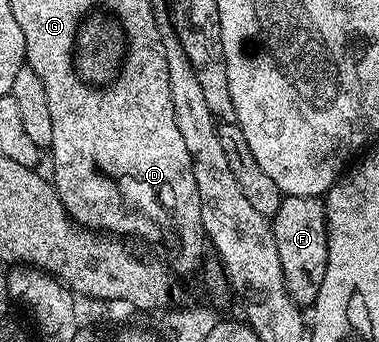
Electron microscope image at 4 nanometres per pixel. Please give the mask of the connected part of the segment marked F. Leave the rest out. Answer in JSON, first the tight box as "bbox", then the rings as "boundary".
{"bbox":[271,196,329,307],"boundary":[[[284,196],[271,221],[273,239],[277,239],[277,255],[281,259],[281,275],[285,275],[285,287],[289,295],[300,307],[311,307],[324,282],[326,260],[329,256],[329,243],[326,231],[326,207],[323,197]]]}

